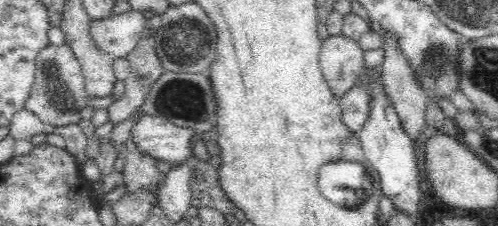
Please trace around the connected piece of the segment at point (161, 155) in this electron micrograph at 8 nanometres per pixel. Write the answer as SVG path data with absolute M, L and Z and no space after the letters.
M137 111L129 139L141 153L147 153L156 160L173 165L187 164L193 154L189 140L194 138L192 128L175 126L166 118L149 116Z

